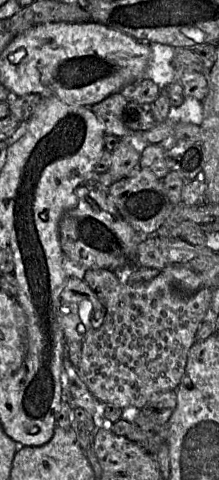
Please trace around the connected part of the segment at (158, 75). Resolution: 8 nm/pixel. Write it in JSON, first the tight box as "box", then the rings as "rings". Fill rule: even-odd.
{"box":[143,43,177,89],"rings":[[[149,43],[151,56],[143,78],[152,80],[160,89],[177,80],[173,66],[176,48],[161,43]]]}

